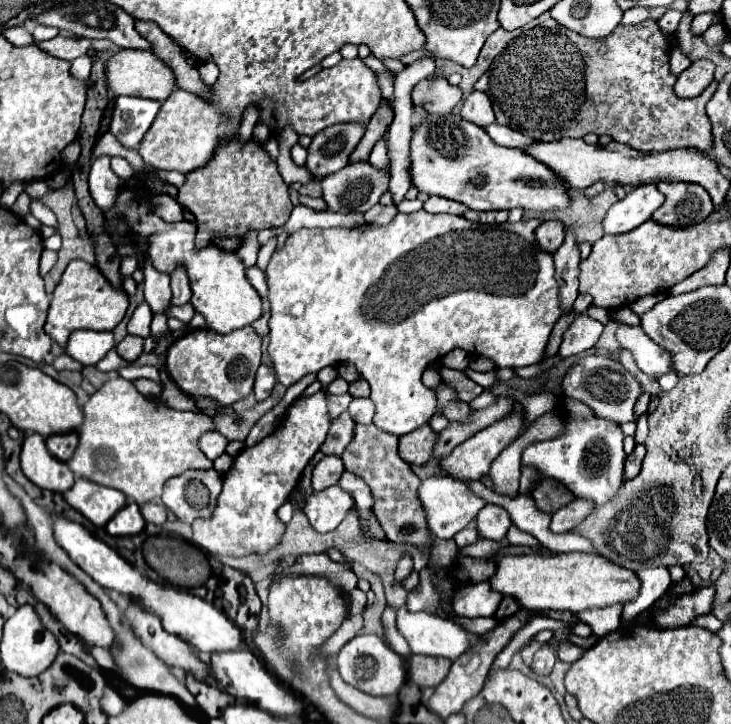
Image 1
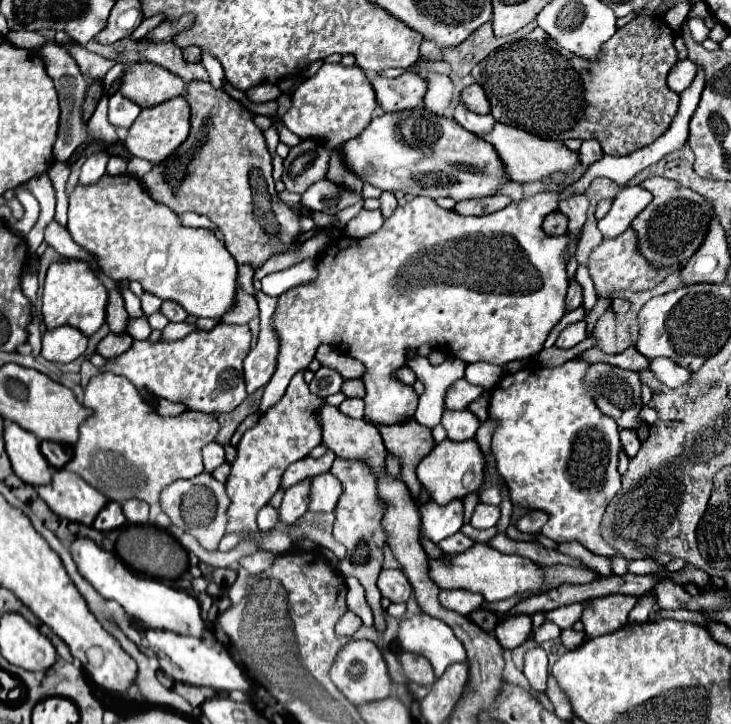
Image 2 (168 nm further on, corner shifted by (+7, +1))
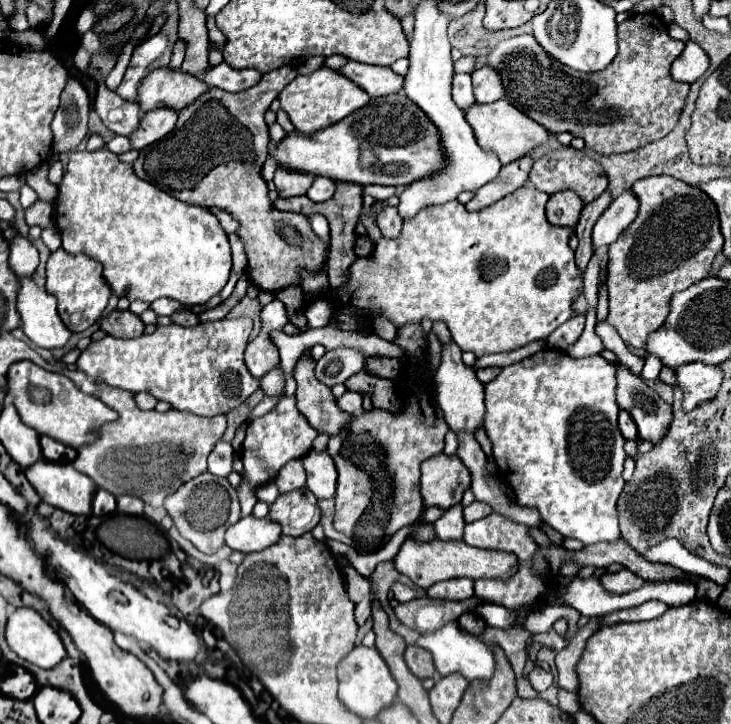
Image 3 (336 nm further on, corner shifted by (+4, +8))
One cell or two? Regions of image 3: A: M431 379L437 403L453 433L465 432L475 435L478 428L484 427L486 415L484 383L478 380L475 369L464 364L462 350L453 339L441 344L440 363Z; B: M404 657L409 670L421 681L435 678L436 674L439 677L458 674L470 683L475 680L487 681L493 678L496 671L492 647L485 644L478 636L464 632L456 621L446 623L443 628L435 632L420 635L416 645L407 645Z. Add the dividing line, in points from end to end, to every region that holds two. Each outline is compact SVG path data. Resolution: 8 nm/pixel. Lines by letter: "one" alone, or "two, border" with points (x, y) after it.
A: one
B: two, border (416, 645), (426, 649), (431, 654), (436, 673)

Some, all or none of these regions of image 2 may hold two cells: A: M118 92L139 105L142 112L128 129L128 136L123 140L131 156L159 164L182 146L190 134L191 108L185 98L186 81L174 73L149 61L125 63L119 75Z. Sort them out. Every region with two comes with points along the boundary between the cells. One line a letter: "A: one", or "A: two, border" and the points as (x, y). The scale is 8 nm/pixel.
A: two, border (184, 96), (180, 94), (159, 102), (154, 106), (142, 109)

